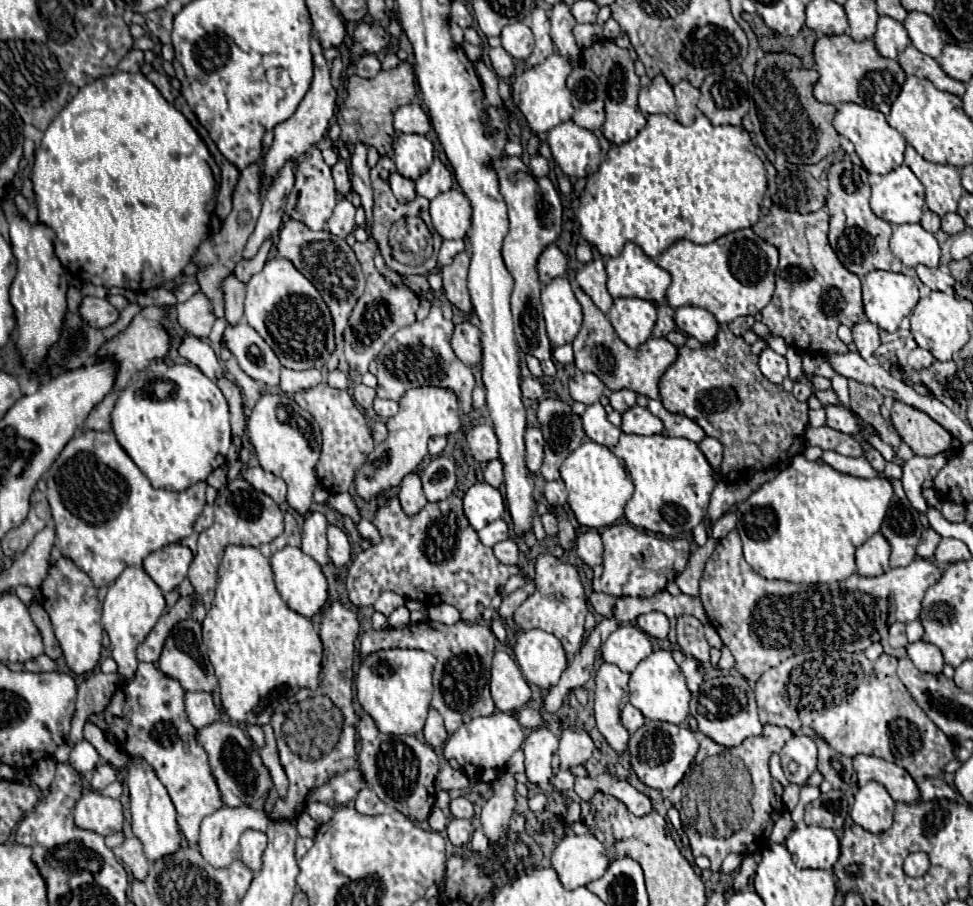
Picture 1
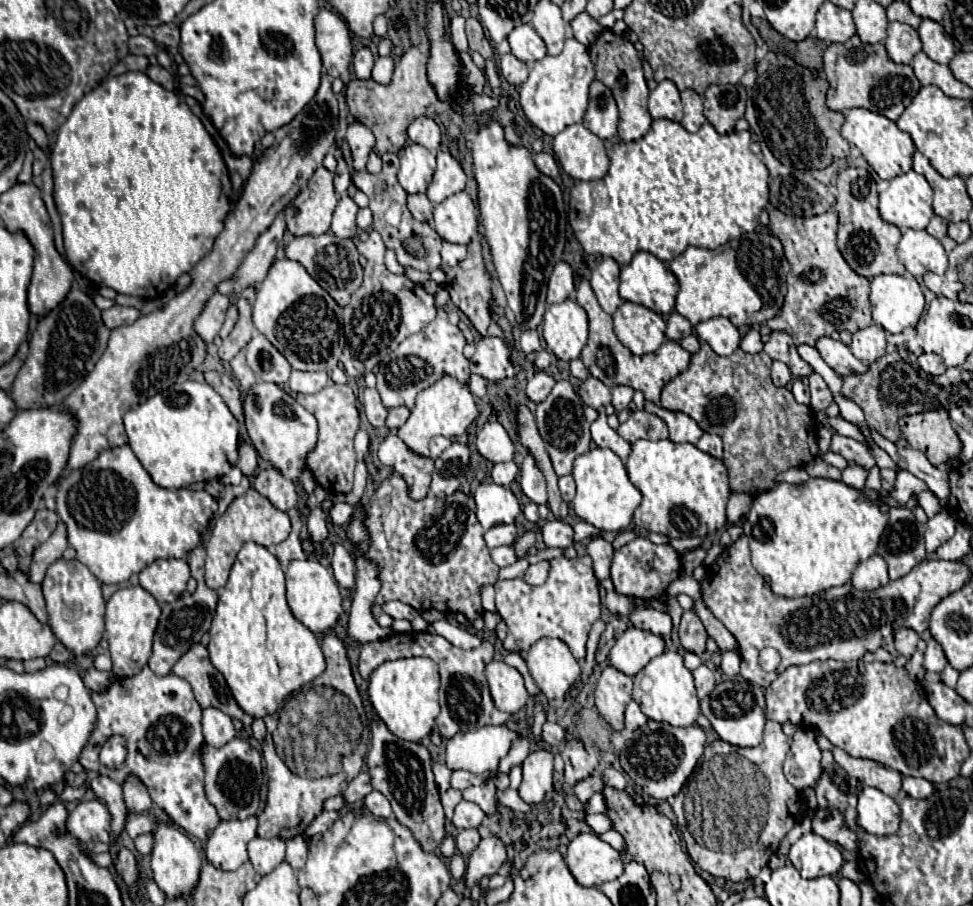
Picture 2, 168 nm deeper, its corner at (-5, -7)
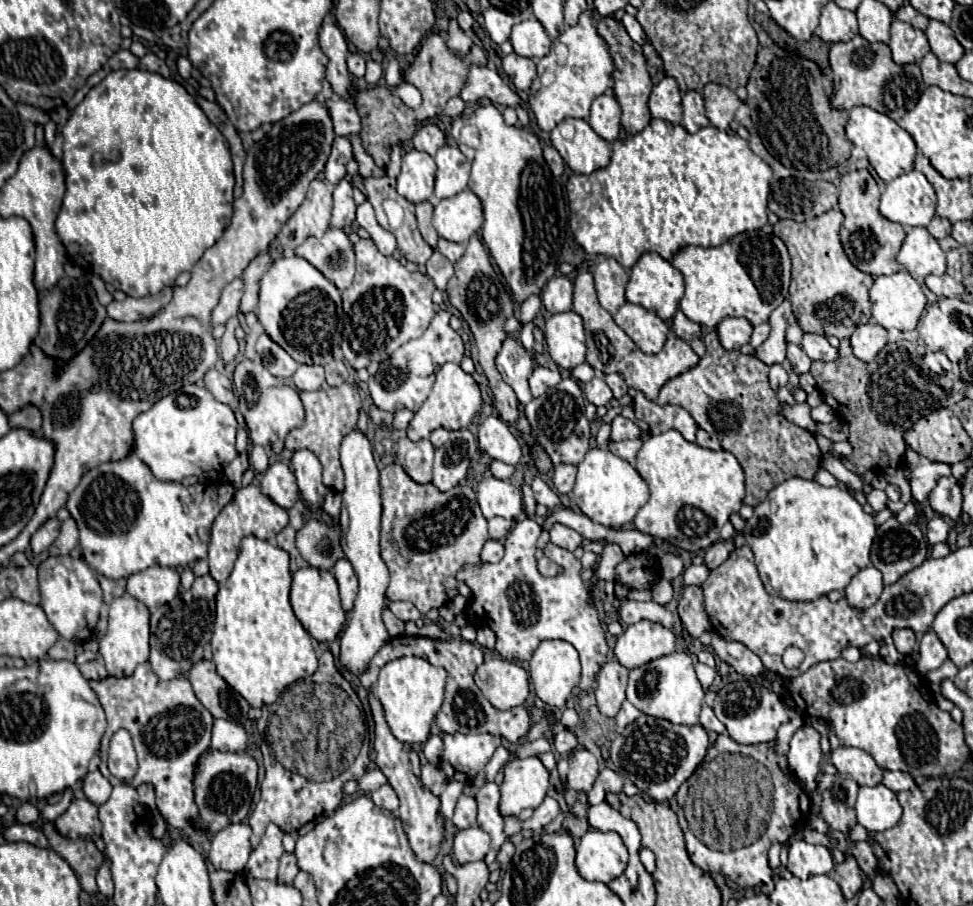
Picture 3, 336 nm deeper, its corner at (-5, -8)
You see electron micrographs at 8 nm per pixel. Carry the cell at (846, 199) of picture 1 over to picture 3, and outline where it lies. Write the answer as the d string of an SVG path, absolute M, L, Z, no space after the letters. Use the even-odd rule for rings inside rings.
M867 169L851 171L841 177L839 207L845 215L845 221L841 227L841 243L849 261L857 269L873 277L897 273L901 265L895 261L895 257L903 245L905 231L899 223L893 223L879 213L879 187Z

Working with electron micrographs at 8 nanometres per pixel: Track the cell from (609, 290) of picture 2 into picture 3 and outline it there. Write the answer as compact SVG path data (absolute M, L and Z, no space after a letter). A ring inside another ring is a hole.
M603 259L593 269L595 289L599 295L599 303L609 311L617 313L617 309L627 301L625 287L629 283L627 271L615 259Z

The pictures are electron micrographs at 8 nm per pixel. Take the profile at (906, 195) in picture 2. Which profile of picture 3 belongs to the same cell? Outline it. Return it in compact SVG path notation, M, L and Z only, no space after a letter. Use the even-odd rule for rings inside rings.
M909 171L887 183L881 195L881 215L905 227L927 227L933 219L937 197L931 183L919 171Z

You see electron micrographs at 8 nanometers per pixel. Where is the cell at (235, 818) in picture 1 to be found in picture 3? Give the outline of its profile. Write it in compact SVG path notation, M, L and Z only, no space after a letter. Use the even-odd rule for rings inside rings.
M231 823L211 839L209 861L215 869L237 873L245 867L251 853L251 827L247 823Z

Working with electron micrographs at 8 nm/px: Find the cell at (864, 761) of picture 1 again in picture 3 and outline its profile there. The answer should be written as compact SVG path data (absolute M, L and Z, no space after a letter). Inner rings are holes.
M837 747L831 753L831 763L845 775L853 777L859 785L879 785L883 779L881 767L873 761L869 753L857 747Z

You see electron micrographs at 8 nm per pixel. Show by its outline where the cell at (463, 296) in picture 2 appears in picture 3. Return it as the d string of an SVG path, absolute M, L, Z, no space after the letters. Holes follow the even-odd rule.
M473 235L465 247L465 253L463 257L455 263L455 275L449 279L449 285L447 285L447 295L449 295L449 301L455 309L461 311L463 319L467 321L473 337L475 337L475 345L479 349L479 363L483 367L483 373L485 377L489 379L489 387L495 395L495 409L499 413L499 417L503 421L507 421L517 433L529 433L529 421L527 417L517 409L517 397L513 393L513 389L503 381L503 377L499 375L497 367L495 367L495 357L499 353L499 347L503 343L503 339L507 337L503 325L509 317L513 317L513 299L511 295L503 289L503 285L499 283L497 279L497 273L491 265L491 259L489 259L489 251L485 249L485 245L481 243L481 239L477 235Z

